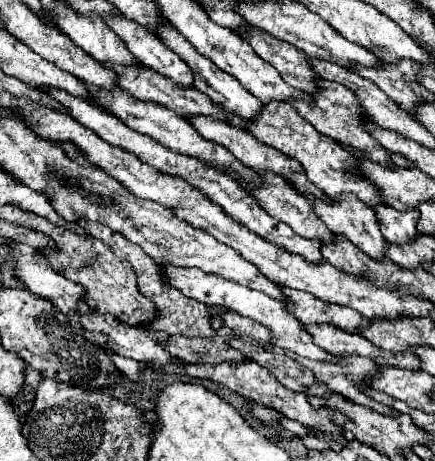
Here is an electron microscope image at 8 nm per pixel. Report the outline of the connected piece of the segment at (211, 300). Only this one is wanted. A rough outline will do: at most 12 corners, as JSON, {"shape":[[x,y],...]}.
{"shape":[[162,263],[186,297],[262,323],[272,345],[316,361],[338,361],[314,347],[286,305],[260,291]]}

